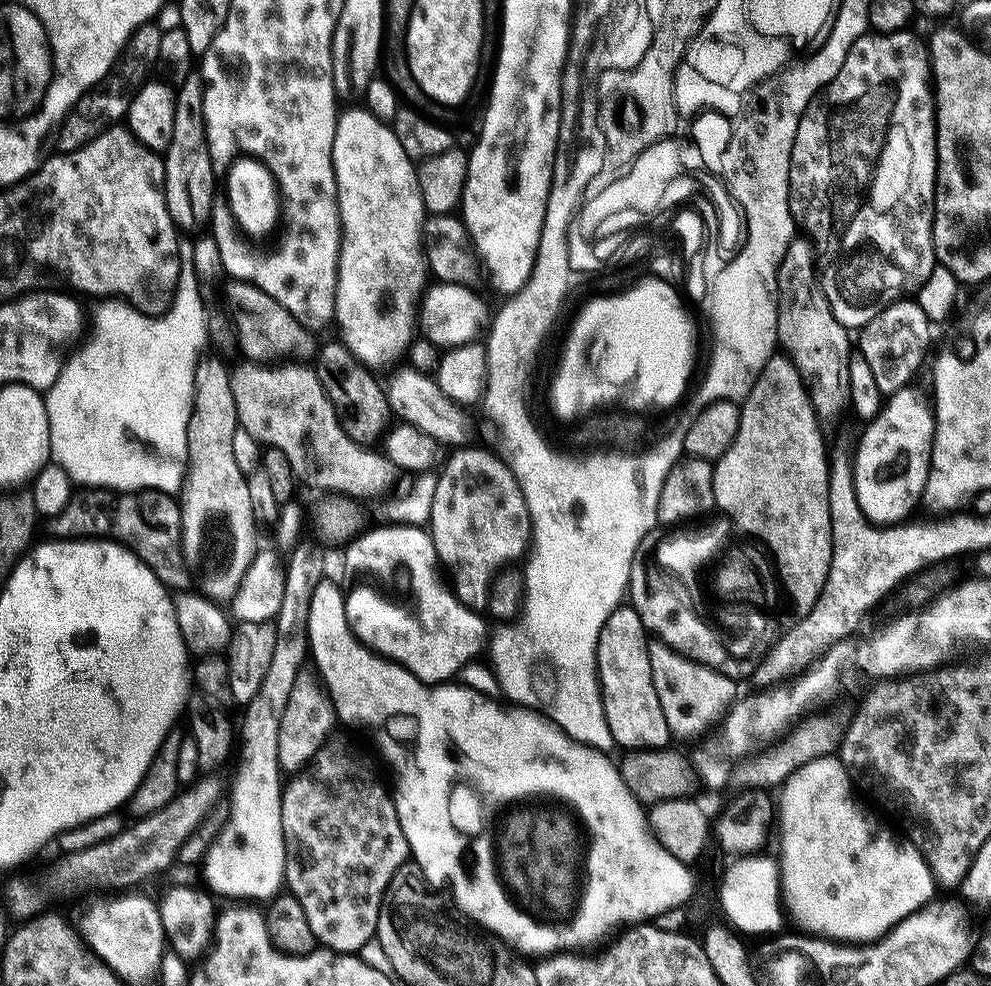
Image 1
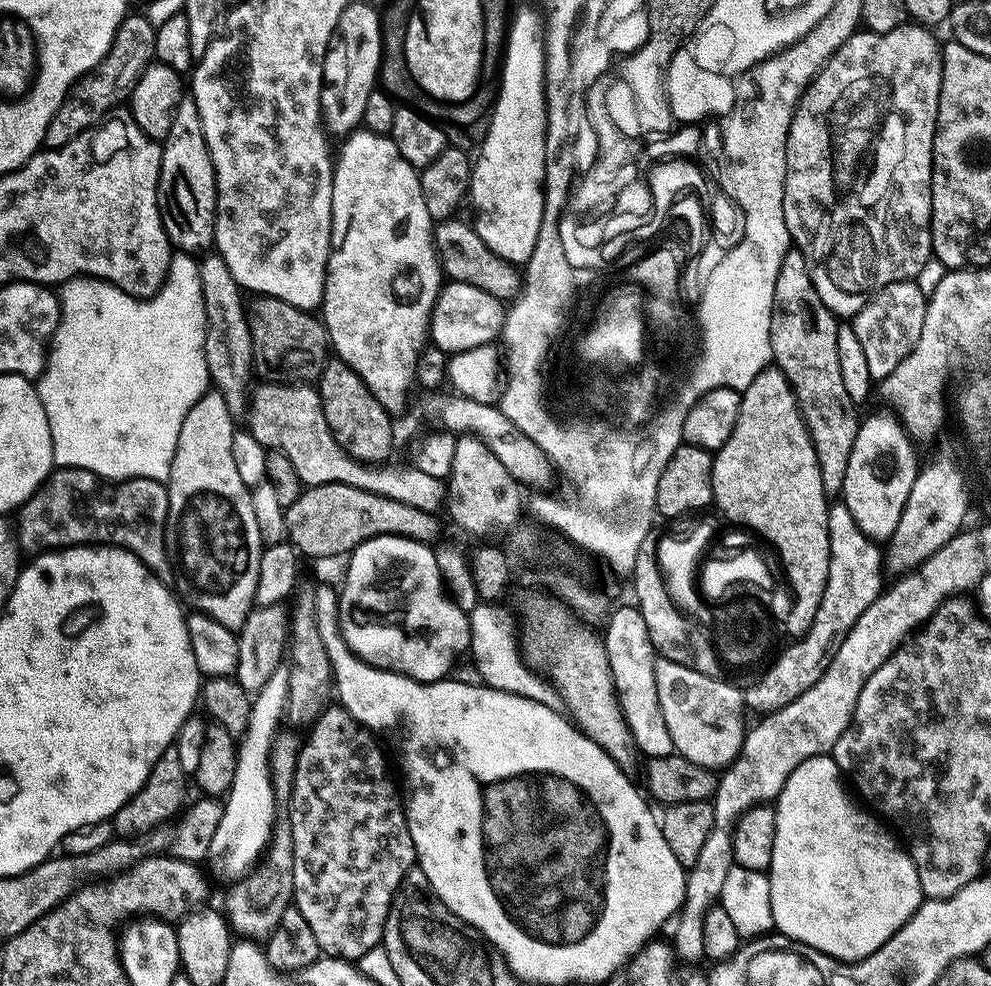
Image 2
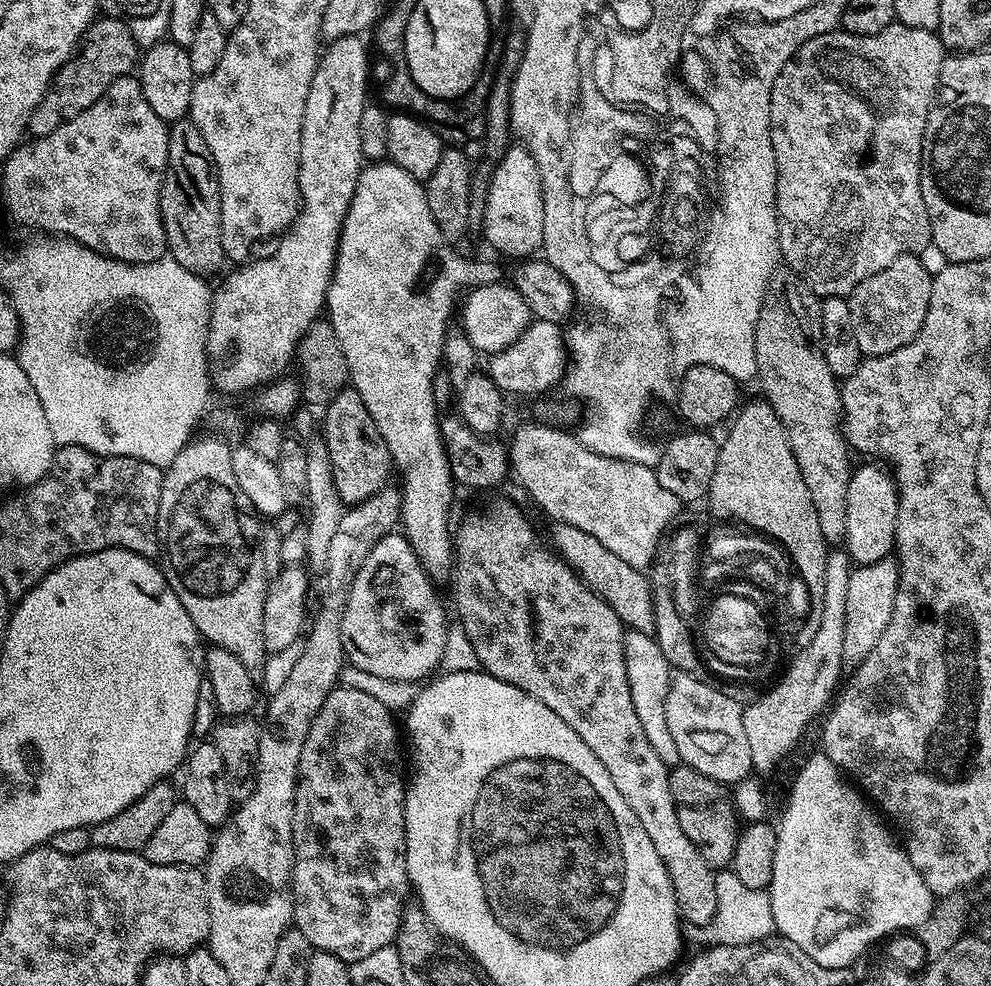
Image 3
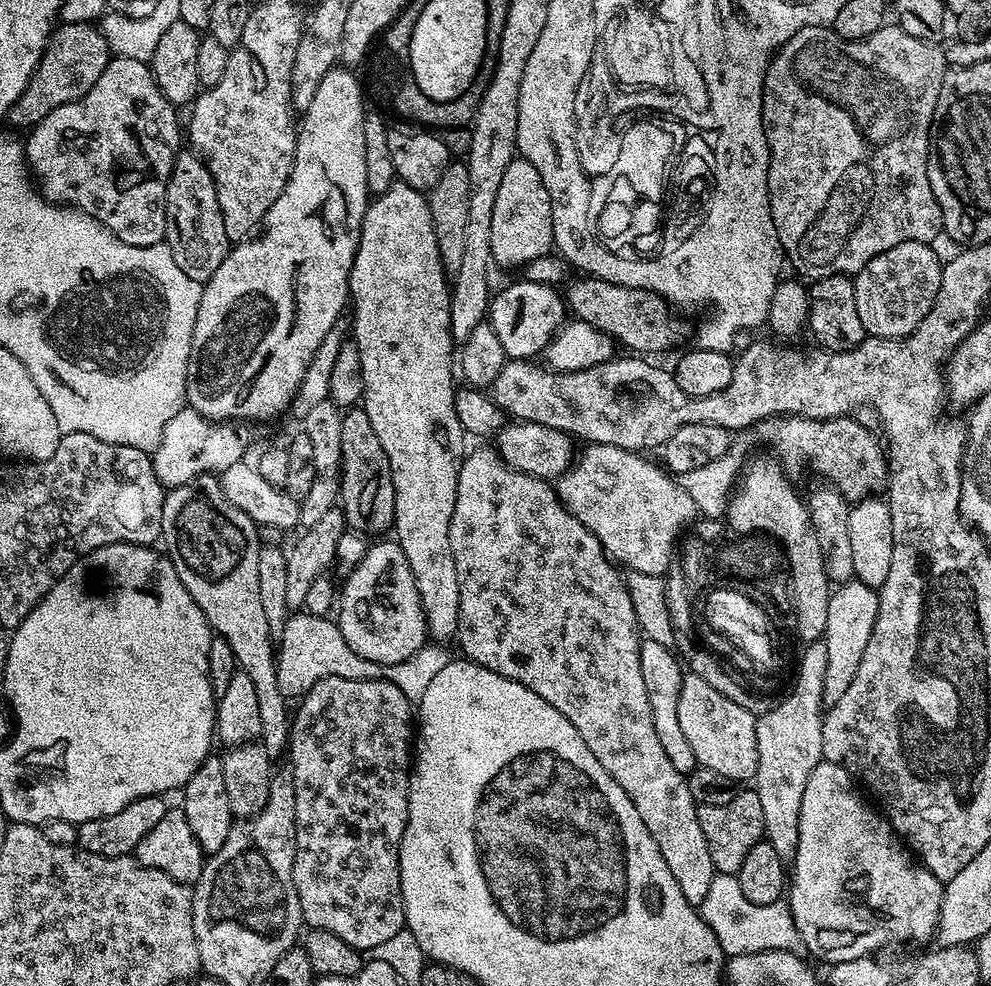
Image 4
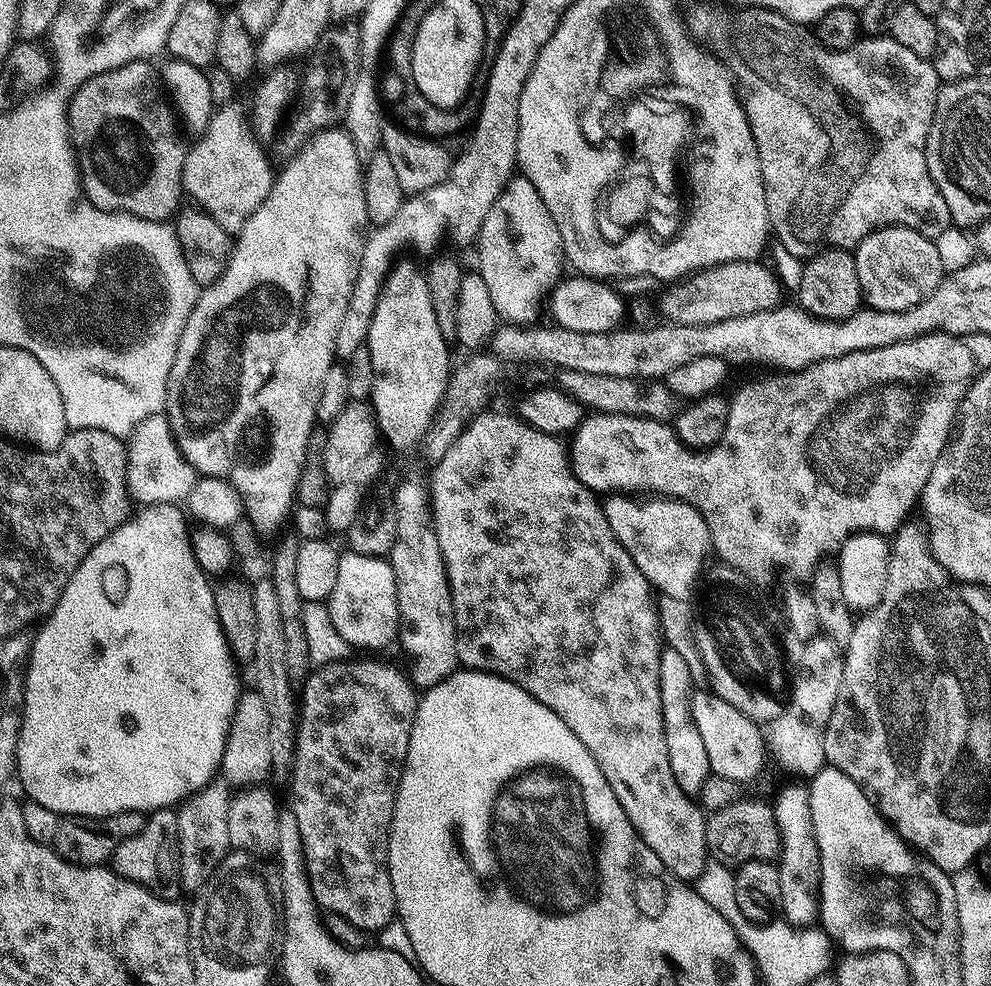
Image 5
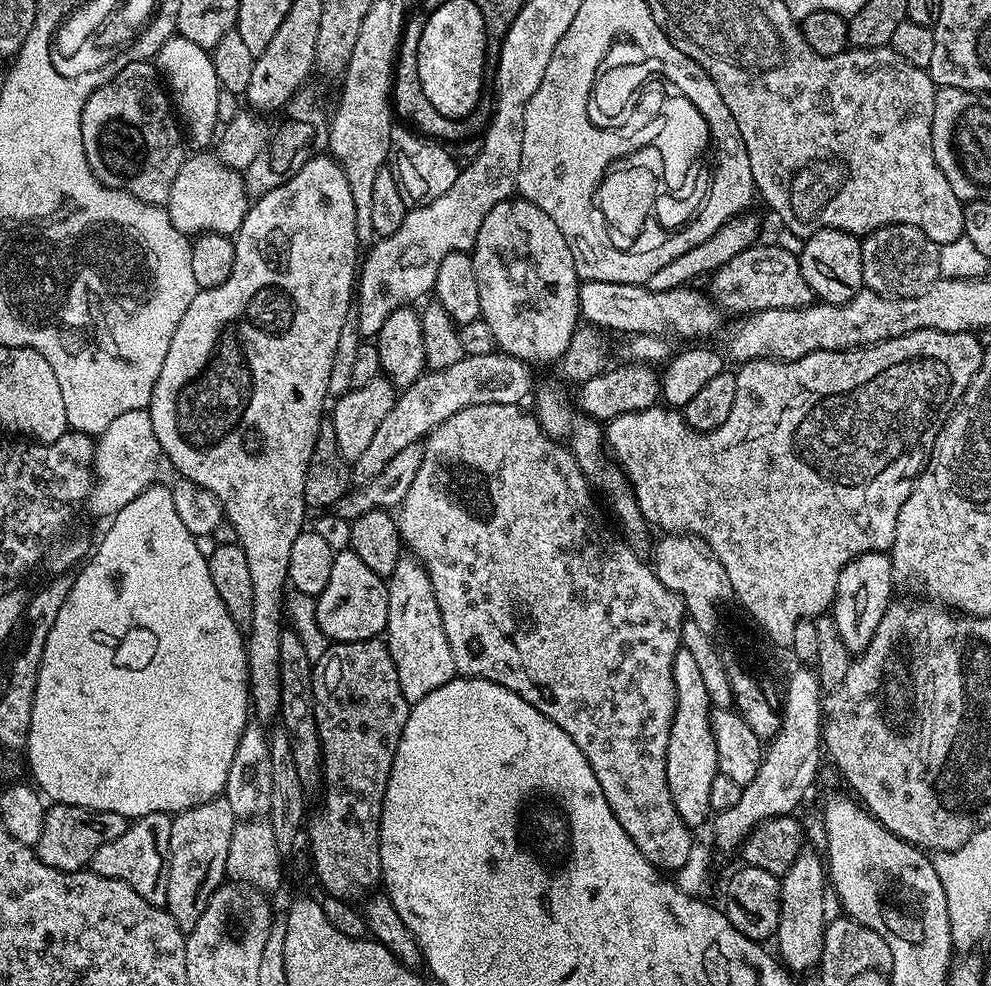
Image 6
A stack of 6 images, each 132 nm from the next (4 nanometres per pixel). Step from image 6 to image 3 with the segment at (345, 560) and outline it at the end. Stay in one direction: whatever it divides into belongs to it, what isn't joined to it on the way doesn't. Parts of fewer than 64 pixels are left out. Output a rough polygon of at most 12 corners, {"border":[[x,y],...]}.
{"border":[[403,535],[376,543],[346,602],[347,663],[420,682],[450,623]]}

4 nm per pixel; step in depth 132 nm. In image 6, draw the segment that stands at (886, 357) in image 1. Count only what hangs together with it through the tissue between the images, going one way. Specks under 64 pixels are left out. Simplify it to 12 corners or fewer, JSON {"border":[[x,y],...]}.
{"border":[[891,224],[862,244],[864,288],[916,297],[940,275],[940,247]]}

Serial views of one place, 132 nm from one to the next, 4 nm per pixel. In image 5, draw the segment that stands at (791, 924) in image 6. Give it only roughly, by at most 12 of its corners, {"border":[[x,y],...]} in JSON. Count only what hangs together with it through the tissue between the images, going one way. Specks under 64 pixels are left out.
{"border":[[808,789],[771,801],[783,919],[817,923],[820,855]]}

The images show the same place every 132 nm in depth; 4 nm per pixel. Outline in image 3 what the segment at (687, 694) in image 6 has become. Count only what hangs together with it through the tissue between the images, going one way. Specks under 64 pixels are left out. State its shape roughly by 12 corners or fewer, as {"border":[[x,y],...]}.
{"border":[[655,636],[624,637],[630,698],[650,747],[681,763],[666,719],[674,669]]}

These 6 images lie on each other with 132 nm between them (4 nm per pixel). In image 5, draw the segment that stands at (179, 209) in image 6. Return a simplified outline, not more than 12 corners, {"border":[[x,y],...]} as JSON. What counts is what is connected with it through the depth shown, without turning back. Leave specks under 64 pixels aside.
{"border":[[221,104],[187,149],[185,193],[238,234],[274,168],[246,108]]}

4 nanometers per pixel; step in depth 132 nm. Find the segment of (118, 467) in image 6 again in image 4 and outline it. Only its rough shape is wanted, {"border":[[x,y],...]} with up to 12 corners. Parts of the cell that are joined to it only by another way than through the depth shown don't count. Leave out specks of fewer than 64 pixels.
{"border":[[187,406],[151,453],[165,489],[245,459],[247,427]]}

